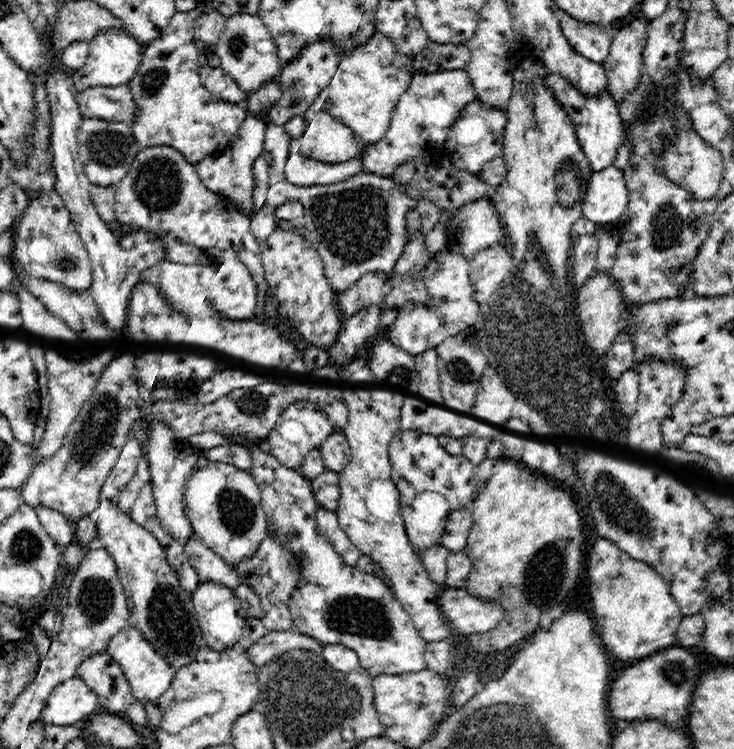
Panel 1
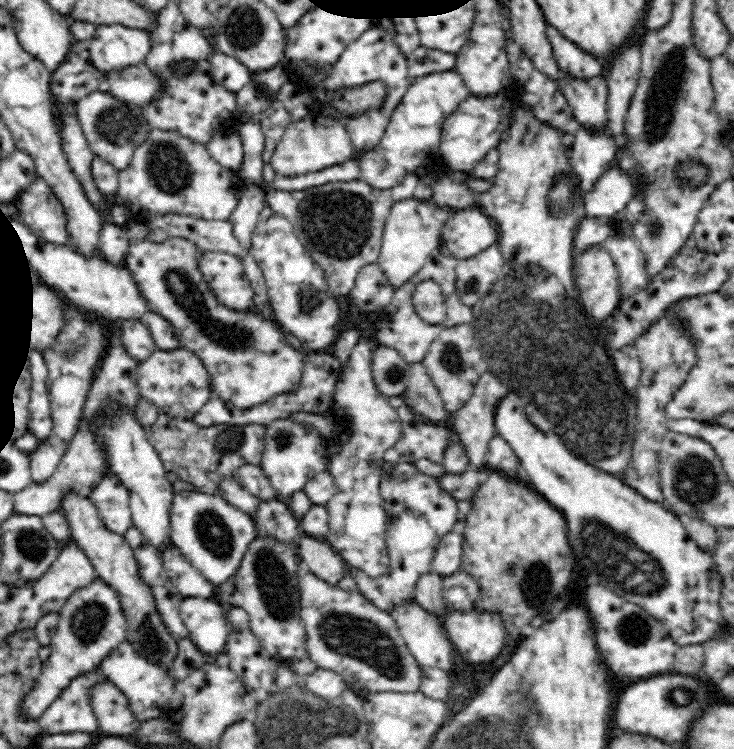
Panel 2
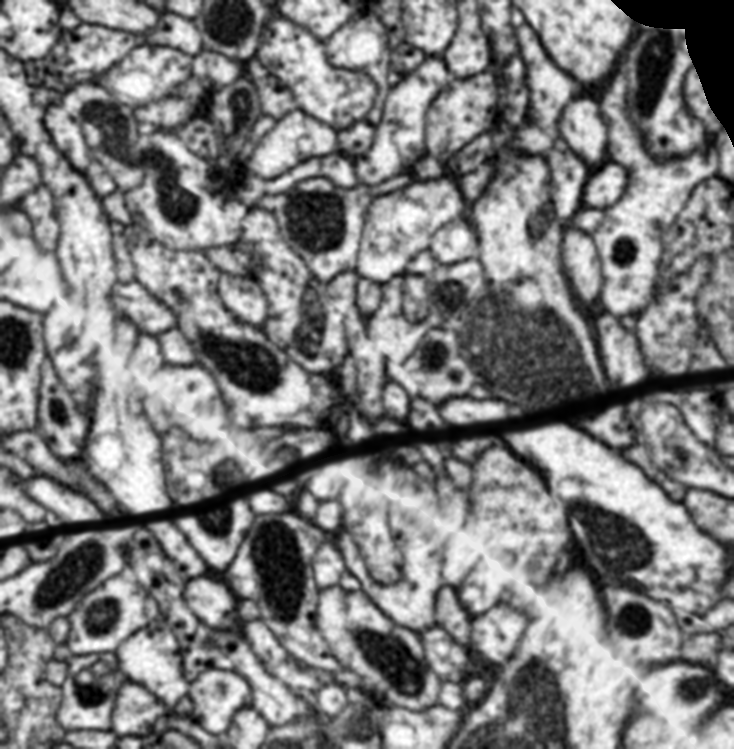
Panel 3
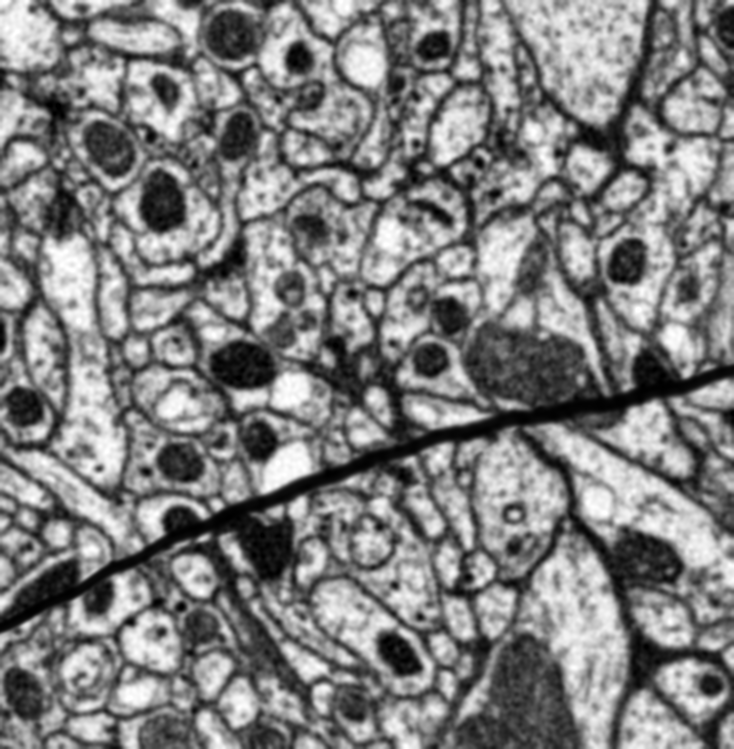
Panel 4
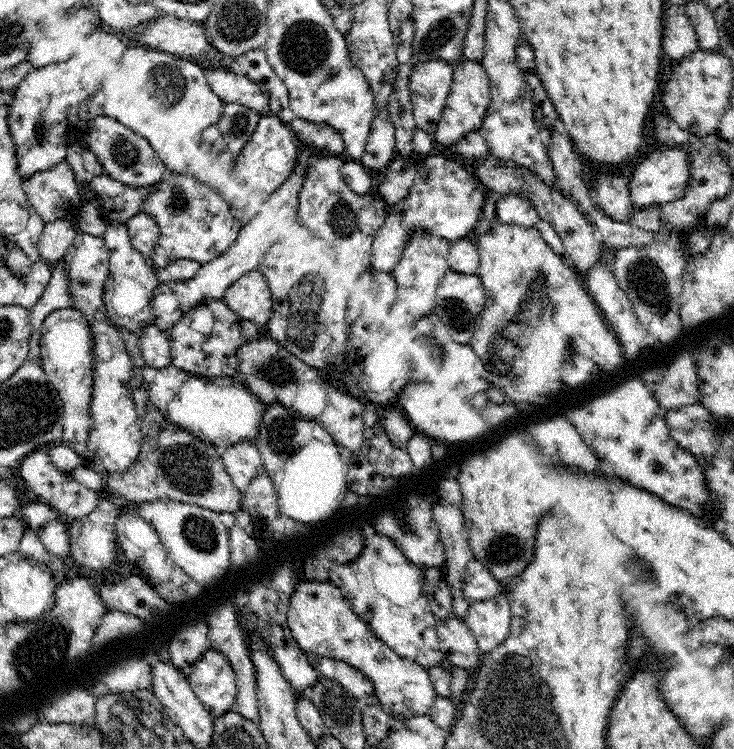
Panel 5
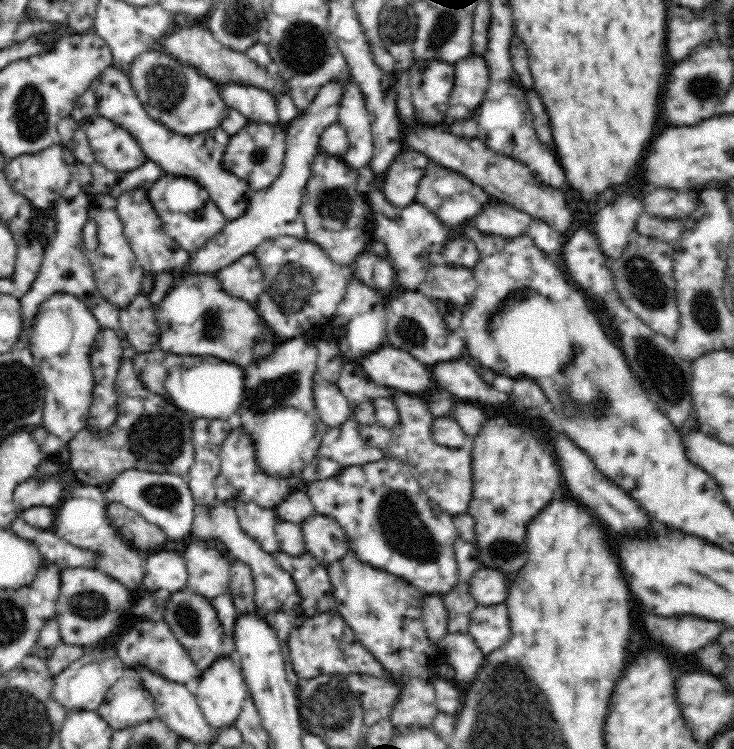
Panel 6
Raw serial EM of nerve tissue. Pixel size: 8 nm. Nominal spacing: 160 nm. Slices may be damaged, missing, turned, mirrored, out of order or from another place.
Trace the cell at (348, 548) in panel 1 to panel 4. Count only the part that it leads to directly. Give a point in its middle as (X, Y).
(314, 557)

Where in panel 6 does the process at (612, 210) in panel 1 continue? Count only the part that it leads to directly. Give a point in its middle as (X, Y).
(710, 154)

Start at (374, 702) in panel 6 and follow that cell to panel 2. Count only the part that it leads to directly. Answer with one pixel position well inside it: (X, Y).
(266, 586)

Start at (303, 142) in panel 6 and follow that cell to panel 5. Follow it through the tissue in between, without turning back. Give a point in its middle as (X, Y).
(170, 301)

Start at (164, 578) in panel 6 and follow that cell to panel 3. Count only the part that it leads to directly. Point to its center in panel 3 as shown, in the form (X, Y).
(213, 603)

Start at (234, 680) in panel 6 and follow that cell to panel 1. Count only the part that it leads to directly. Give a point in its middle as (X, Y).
(251, 738)

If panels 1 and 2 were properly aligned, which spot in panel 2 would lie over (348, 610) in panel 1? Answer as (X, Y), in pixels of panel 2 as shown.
(341, 629)

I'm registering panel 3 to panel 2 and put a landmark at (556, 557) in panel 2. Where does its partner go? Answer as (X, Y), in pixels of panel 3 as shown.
(558, 545)

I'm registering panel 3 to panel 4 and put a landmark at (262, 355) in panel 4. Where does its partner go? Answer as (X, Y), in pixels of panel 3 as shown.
(280, 361)

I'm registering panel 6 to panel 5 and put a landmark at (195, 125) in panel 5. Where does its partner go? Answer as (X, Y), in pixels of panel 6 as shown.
(199, 124)

